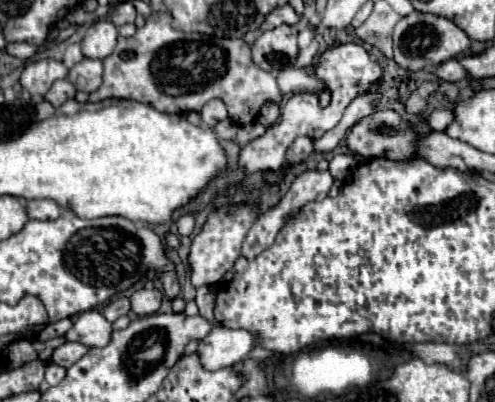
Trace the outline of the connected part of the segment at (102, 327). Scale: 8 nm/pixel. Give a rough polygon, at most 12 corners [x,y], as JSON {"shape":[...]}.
{"shape":[[96,309],[76,317],[66,341],[106,347],[112,323]]}

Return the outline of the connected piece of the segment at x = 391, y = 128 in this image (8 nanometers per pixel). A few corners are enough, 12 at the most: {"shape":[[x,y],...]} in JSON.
{"shape":[[396,111],[360,119],[356,155],[414,159],[416,133]]}

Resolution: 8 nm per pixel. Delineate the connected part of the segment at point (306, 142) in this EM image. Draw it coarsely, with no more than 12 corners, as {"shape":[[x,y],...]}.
{"shape":[[298,137],[290,157],[288,165],[296,165],[310,157],[312,143],[308,137]]}

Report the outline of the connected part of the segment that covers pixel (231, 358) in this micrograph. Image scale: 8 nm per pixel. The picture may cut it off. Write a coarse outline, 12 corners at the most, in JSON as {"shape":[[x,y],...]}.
{"shape":[[216,325],[200,341],[206,369],[242,361],[256,333]]}

